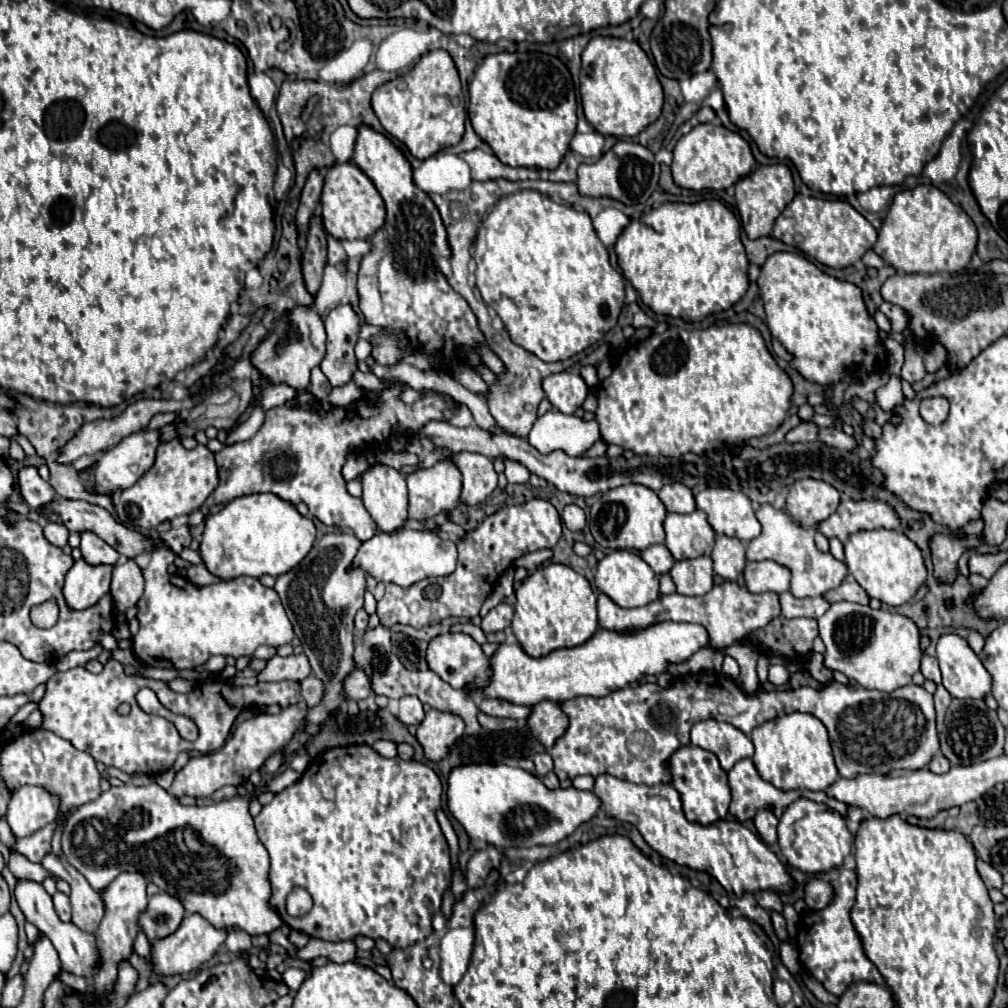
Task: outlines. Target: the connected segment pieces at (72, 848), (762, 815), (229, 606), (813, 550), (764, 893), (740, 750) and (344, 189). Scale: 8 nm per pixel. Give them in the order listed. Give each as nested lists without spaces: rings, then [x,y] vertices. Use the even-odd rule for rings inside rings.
[[[156,782],[148,786],[134,786],[124,784],[120,788],[112,786],[110,790],[102,792],[98,800],[90,804],[82,804],[66,822],[62,832],[62,854],[64,858],[78,868],[78,872],[90,882],[90,886],[102,892],[108,882],[112,882],[122,872],[140,872],[148,882],[154,882],[160,890],[172,894],[180,900],[186,912],[202,914],[210,924],[216,928],[230,930],[238,926],[246,930],[250,936],[254,934],[270,934],[274,928],[280,928],[282,918],[270,906],[270,882],[268,882],[268,868],[270,858],[264,844],[256,836],[256,828],[252,816],[248,812],[250,798],[230,798],[222,802],[214,802],[208,806],[186,806],[180,804],[176,796],[166,792]],[[88,832],[96,832],[98,846],[102,850],[100,858],[82,858],[84,850],[90,850]]]
[[[760,810],[756,814],[756,818],[754,818],[754,824],[756,824],[762,840],[768,846],[776,844],[776,826],[778,826],[778,820],[776,820],[776,816],[770,810]]]
[[[158,548],[152,554],[152,560],[148,568],[144,568],[144,580],[146,588],[138,602],[138,620],[140,630],[132,638],[132,650],[134,654],[148,666],[162,666],[162,668],[174,668],[174,670],[190,670],[196,666],[202,666],[210,656],[222,654],[222,656],[252,656],[254,650],[260,644],[268,646],[282,646],[290,644],[294,638],[292,624],[286,616],[286,610],[278,598],[278,594],[272,588],[262,586],[256,578],[240,576],[234,580],[224,580],[218,584],[208,586],[196,586],[188,578],[180,574],[170,574],[168,566],[174,560],[174,552],[166,548]]]
[[[762,504],[756,510],[756,518],[762,524],[762,532],[758,538],[750,540],[746,548],[748,560],[774,560],[778,564],[784,564],[792,572],[792,588],[790,592],[796,598],[806,596],[822,596],[824,592],[836,588],[848,574],[848,568],[844,562],[836,560],[830,552],[824,554],[814,544],[814,528],[802,528],[802,524],[794,524],[790,516],[784,510],[776,510],[770,504]]]
[[[760,890],[760,892],[756,894],[756,898],[758,898],[758,904],[760,904],[762,908],[782,912],[782,902],[780,902],[780,898],[778,898],[778,894],[776,894],[774,890]]]
[[[714,718],[696,722],[690,732],[692,744],[704,750],[710,750],[718,756],[720,766],[728,772],[738,760],[750,758],[754,754],[754,746],[750,738],[734,728],[728,722],[718,722]]]
[[[336,162],[326,170],[322,192],[322,220],[328,234],[338,240],[366,240],[378,228],[382,228],[384,218],[386,210],[382,196],[378,194],[372,180],[354,162]]]

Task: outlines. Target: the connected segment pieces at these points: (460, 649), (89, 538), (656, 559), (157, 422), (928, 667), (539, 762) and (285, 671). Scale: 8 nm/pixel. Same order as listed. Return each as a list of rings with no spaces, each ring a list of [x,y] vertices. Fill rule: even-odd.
[[[448,632],[448,634],[434,636],[428,642],[426,662],[432,672],[436,672],[444,682],[448,682],[456,690],[464,690],[466,686],[476,686],[476,688],[486,686],[490,678],[490,664],[480,644],[462,632]]]
[[[84,530],[80,534],[80,550],[88,564],[116,564],[118,552],[110,548],[100,536],[96,536],[90,530]]]
[[[656,544],[656,546],[650,546],[646,550],[640,552],[642,560],[656,572],[656,574],[666,574],[670,572],[670,568],[674,566],[674,556],[670,556],[670,550],[664,546],[664,544]]]
[[[156,414],[156,416],[150,420],[150,424],[146,426],[146,430],[158,430],[158,428],[170,424],[170,422],[174,420],[174,416],[176,416],[176,414]]]
[[[924,654],[920,672],[922,672],[922,674],[928,678],[928,680],[934,680],[936,684],[940,684],[940,682],[942,682],[942,676],[940,676],[940,668],[938,668],[938,660],[936,660],[934,656],[928,656],[928,654]]]
[[[548,752],[536,754],[536,756],[534,756],[534,766],[536,766],[538,776],[544,776],[544,774],[548,774],[548,772],[554,768],[554,766],[552,766],[552,758],[550,758]]]
[[[292,654],[292,656],[272,656],[270,660],[266,660],[264,670],[258,672],[258,680],[260,682],[280,682],[280,680],[304,680],[310,674],[310,664],[306,660],[306,654]]]

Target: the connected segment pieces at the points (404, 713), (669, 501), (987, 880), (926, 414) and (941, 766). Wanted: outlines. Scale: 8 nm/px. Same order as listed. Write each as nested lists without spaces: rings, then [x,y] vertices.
[[[404,696],[400,700],[400,712],[398,720],[404,722],[406,726],[418,726],[424,720],[424,708],[422,702],[416,696]]]
[[[668,484],[658,492],[660,500],[664,502],[668,512],[692,512],[696,510],[696,502],[694,502],[694,494],[690,488],[686,488],[684,484]]]
[[[978,860],[978,872],[980,872],[980,876],[988,888],[998,888],[998,890],[1002,888],[1002,876],[984,860]]]
[[[942,396],[924,398],[920,402],[920,416],[930,424],[942,424],[948,416],[948,400]]]
[[[938,752],[938,754],[934,756],[934,760],[930,760],[928,768],[930,768],[934,774],[944,774],[944,772],[950,770],[950,762],[946,760],[946,756],[942,756],[942,752]]]

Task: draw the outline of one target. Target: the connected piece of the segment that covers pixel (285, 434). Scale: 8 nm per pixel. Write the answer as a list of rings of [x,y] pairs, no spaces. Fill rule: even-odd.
[[[392,386],[382,390],[374,404],[364,398],[358,402],[358,408],[331,408],[326,416],[298,406],[290,408],[290,402],[268,410],[266,422],[250,440],[230,446],[224,444],[224,448],[214,454],[218,464],[218,488],[208,496],[204,508],[226,504],[252,492],[272,492],[292,504],[304,502],[310,514],[328,526],[352,528],[358,540],[372,538],[378,532],[372,516],[362,502],[348,494],[346,482],[340,476],[346,452],[350,448],[358,450],[372,440],[386,442],[394,432],[394,422],[400,422],[402,430],[410,432],[422,428],[430,420],[448,420],[454,416],[436,392],[426,390],[420,402],[408,406],[398,400],[402,390],[404,386]]]

